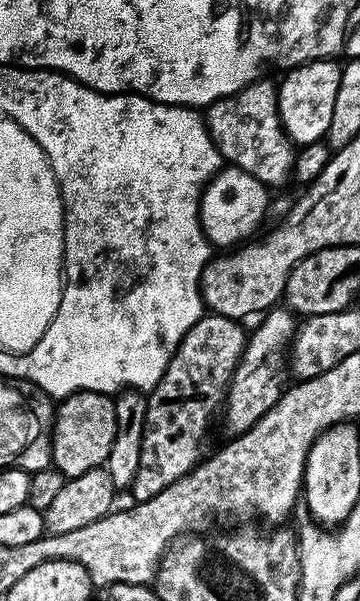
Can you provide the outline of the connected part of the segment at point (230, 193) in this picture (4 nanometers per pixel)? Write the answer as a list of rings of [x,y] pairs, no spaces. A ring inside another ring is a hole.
[[[235,167],[221,168],[200,197],[200,226],[209,242],[216,247],[236,247],[247,242],[268,213],[268,193],[266,186],[254,179],[254,175]]]

